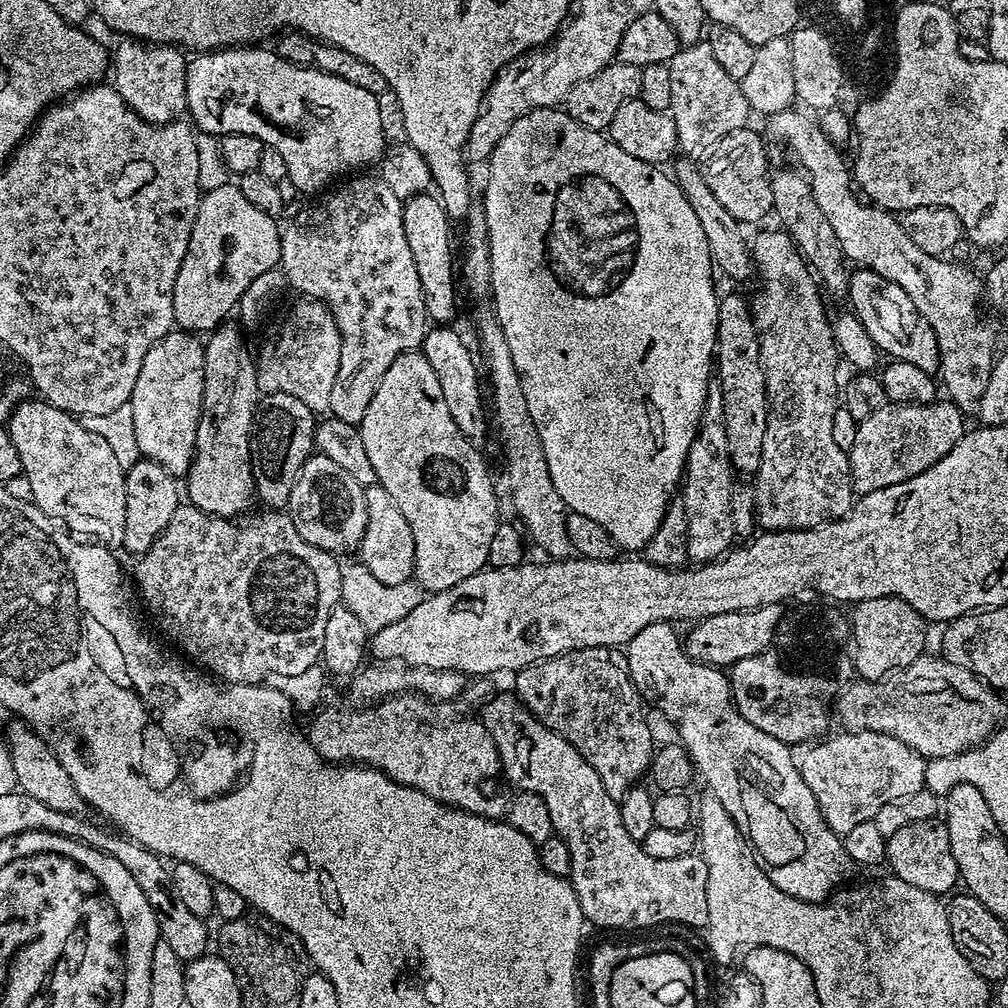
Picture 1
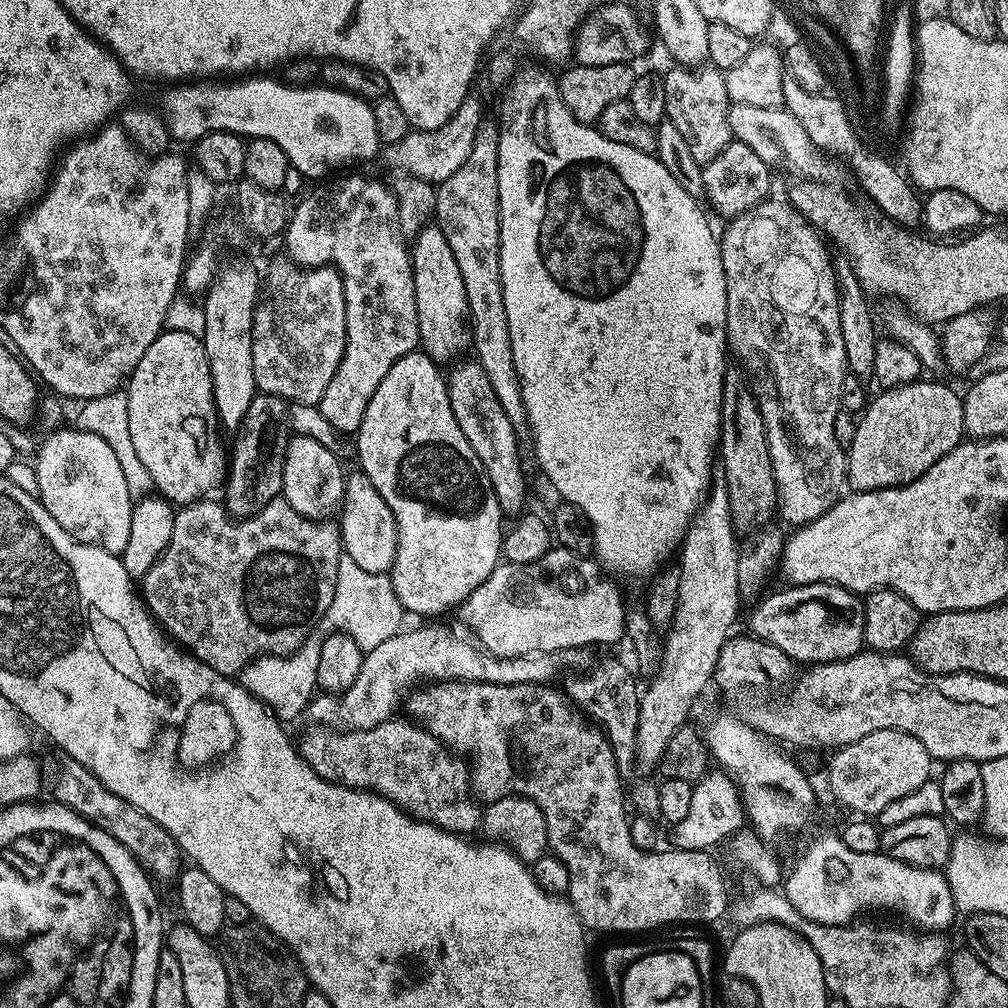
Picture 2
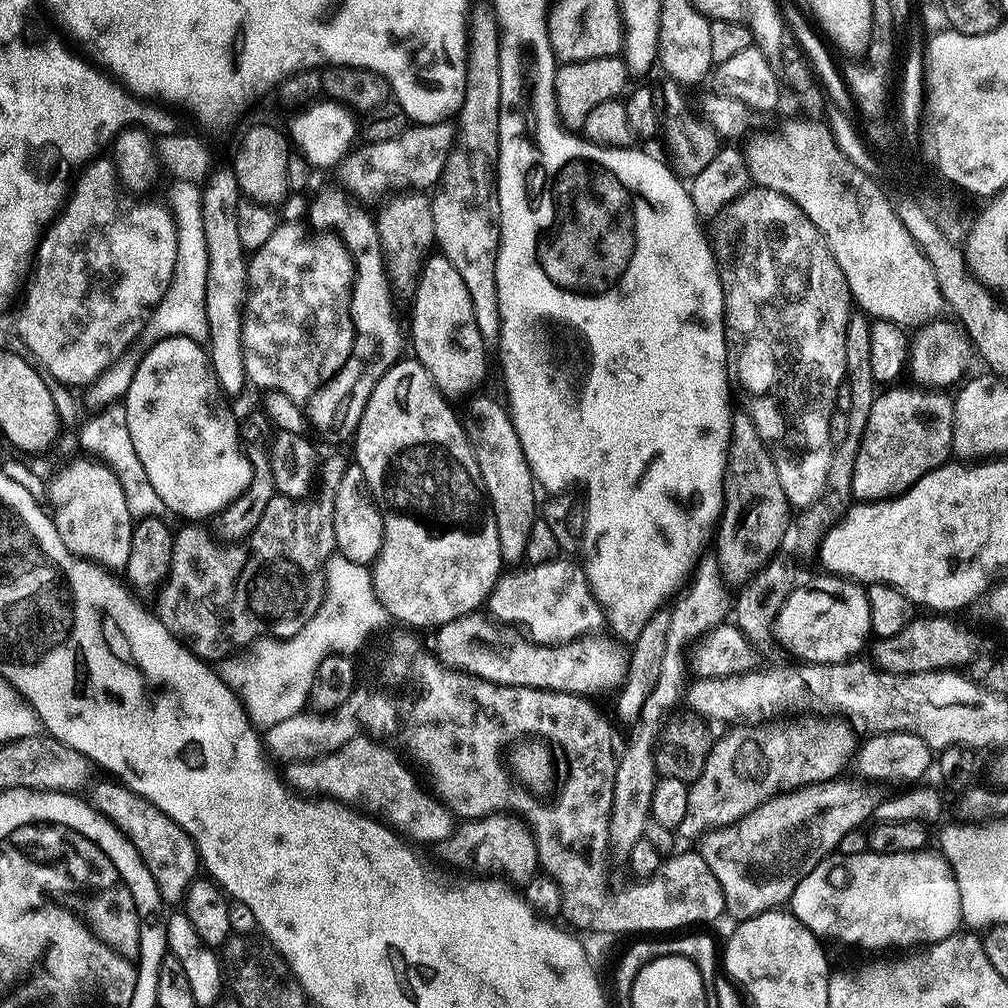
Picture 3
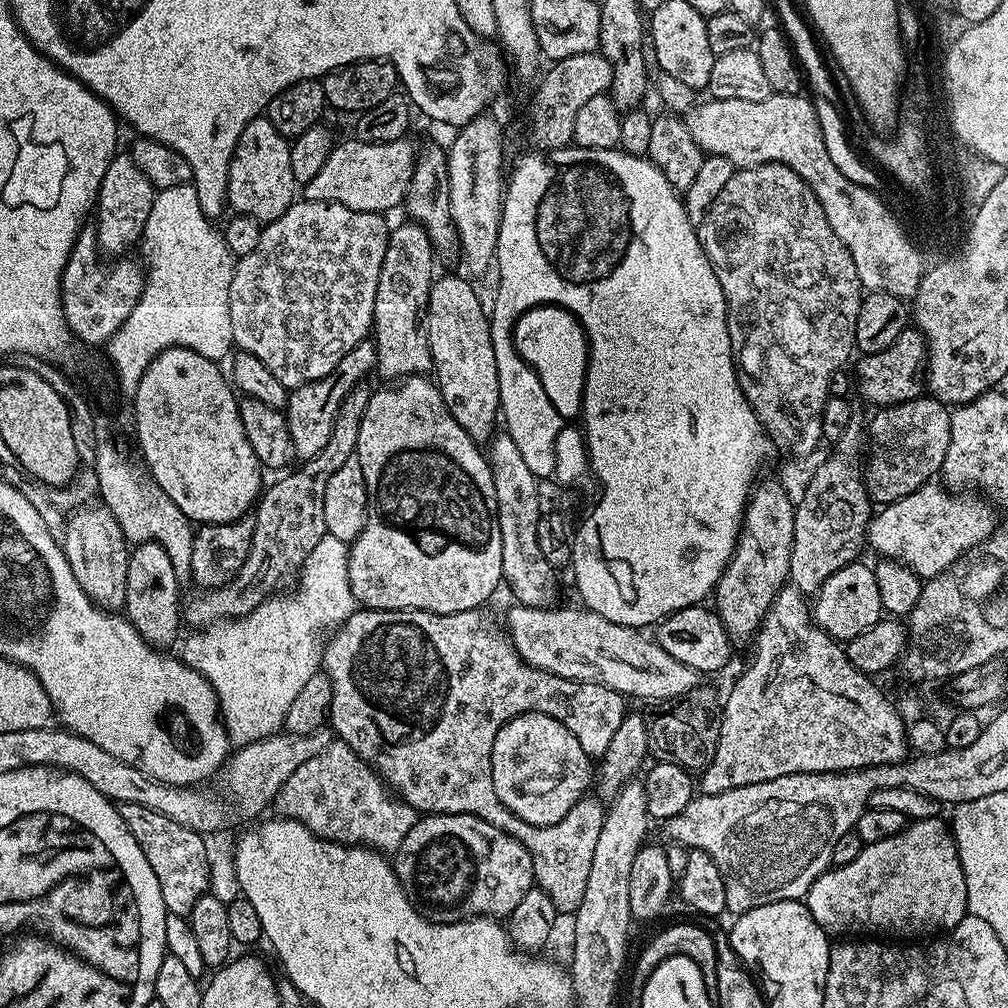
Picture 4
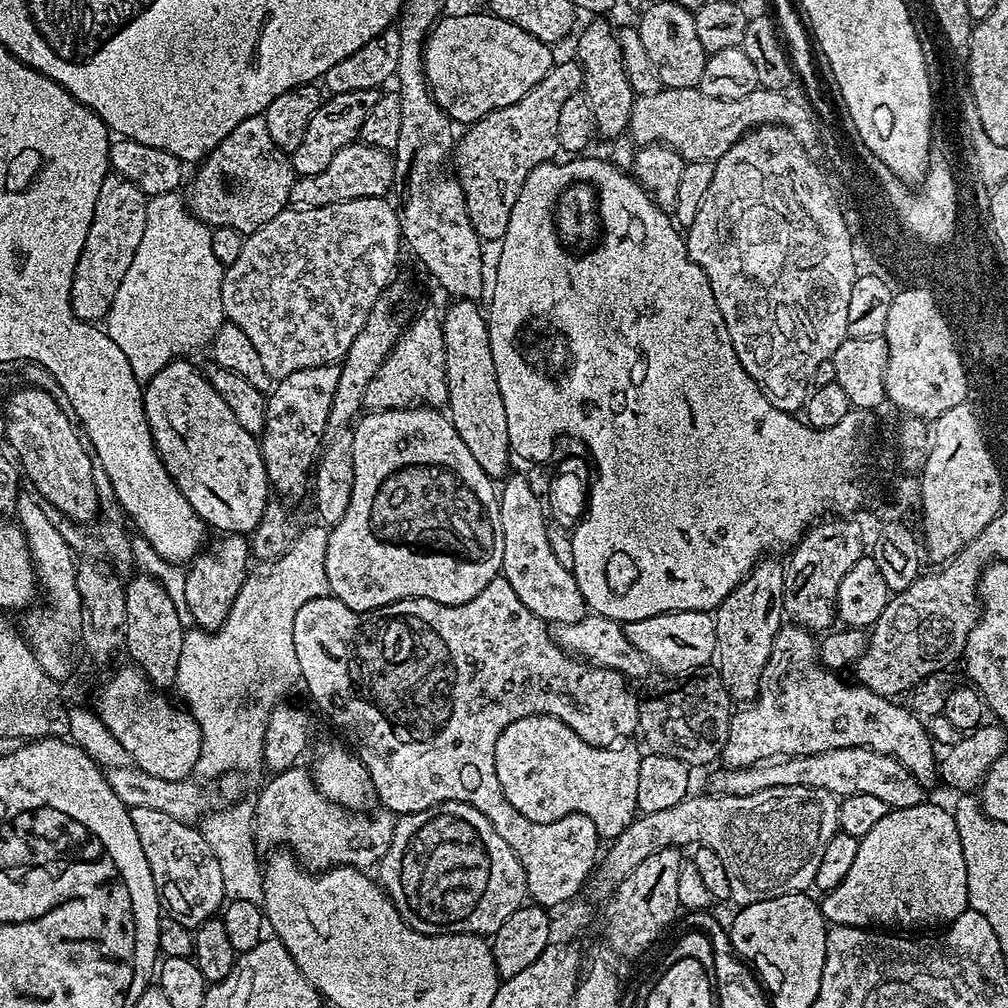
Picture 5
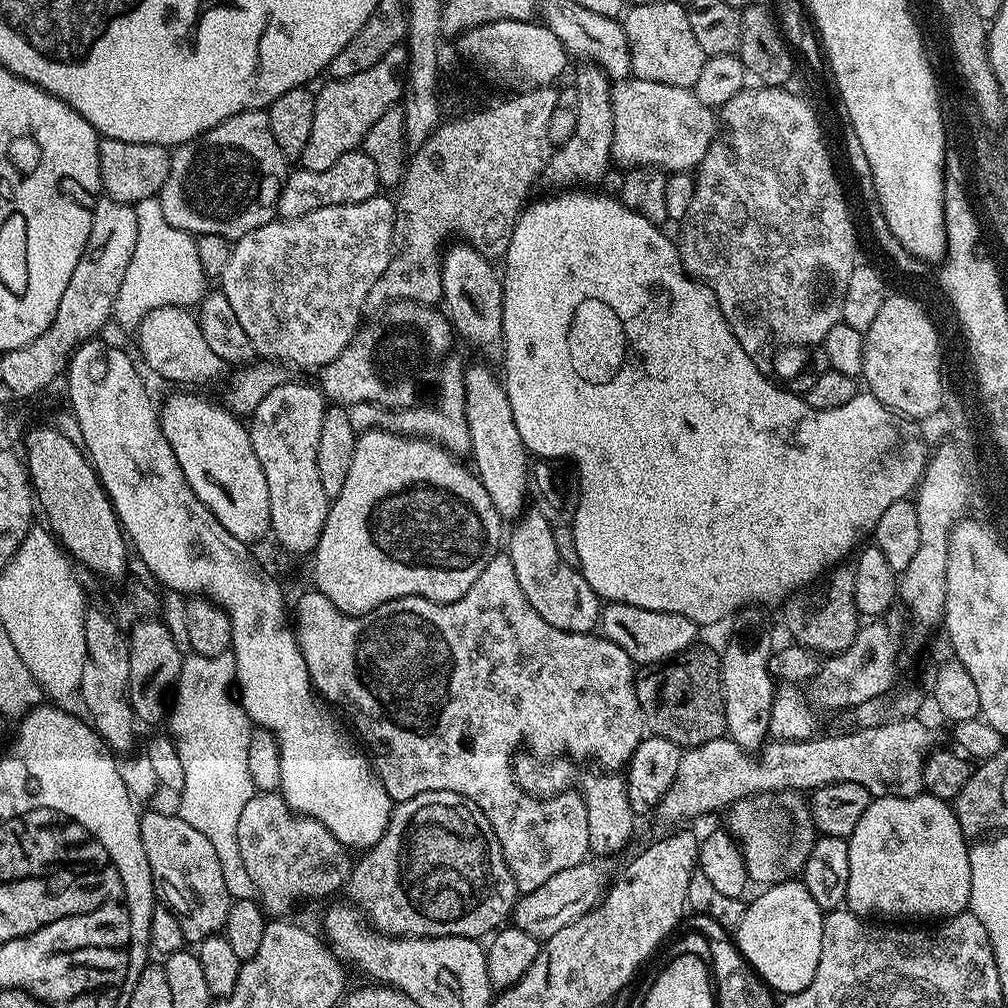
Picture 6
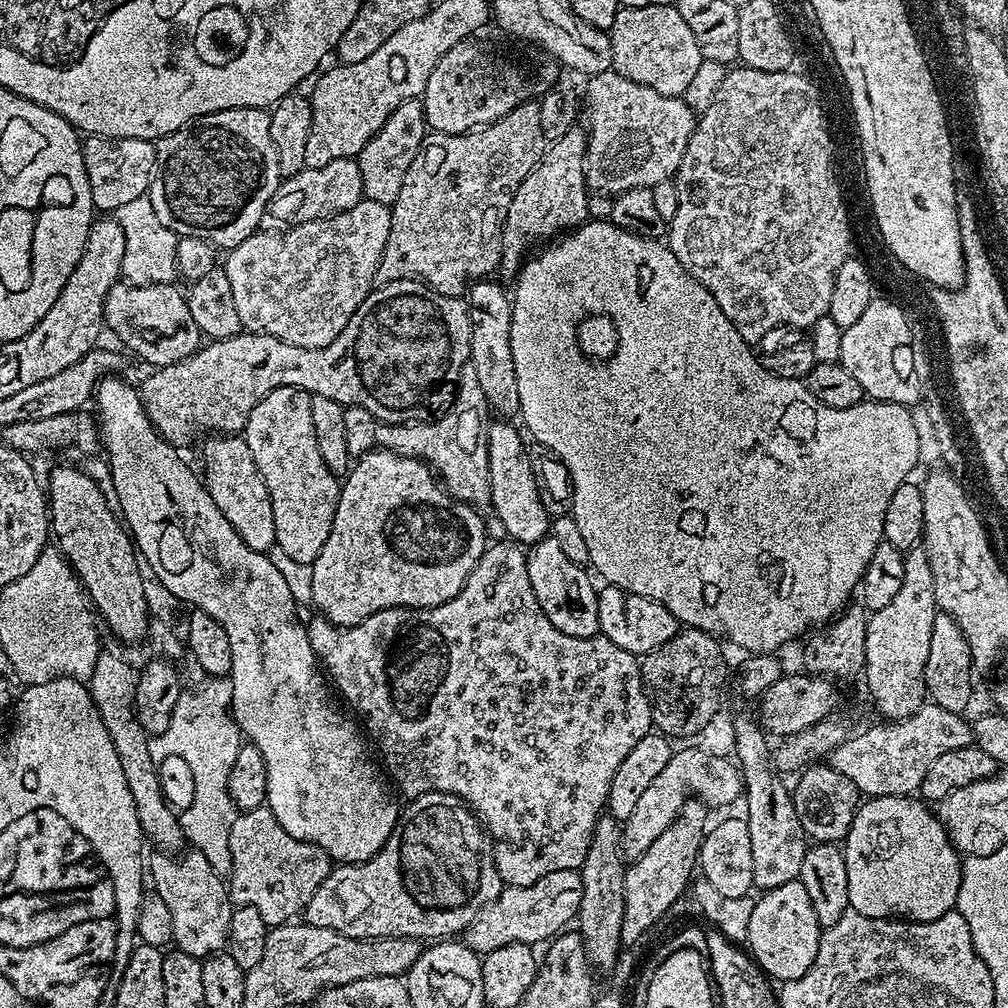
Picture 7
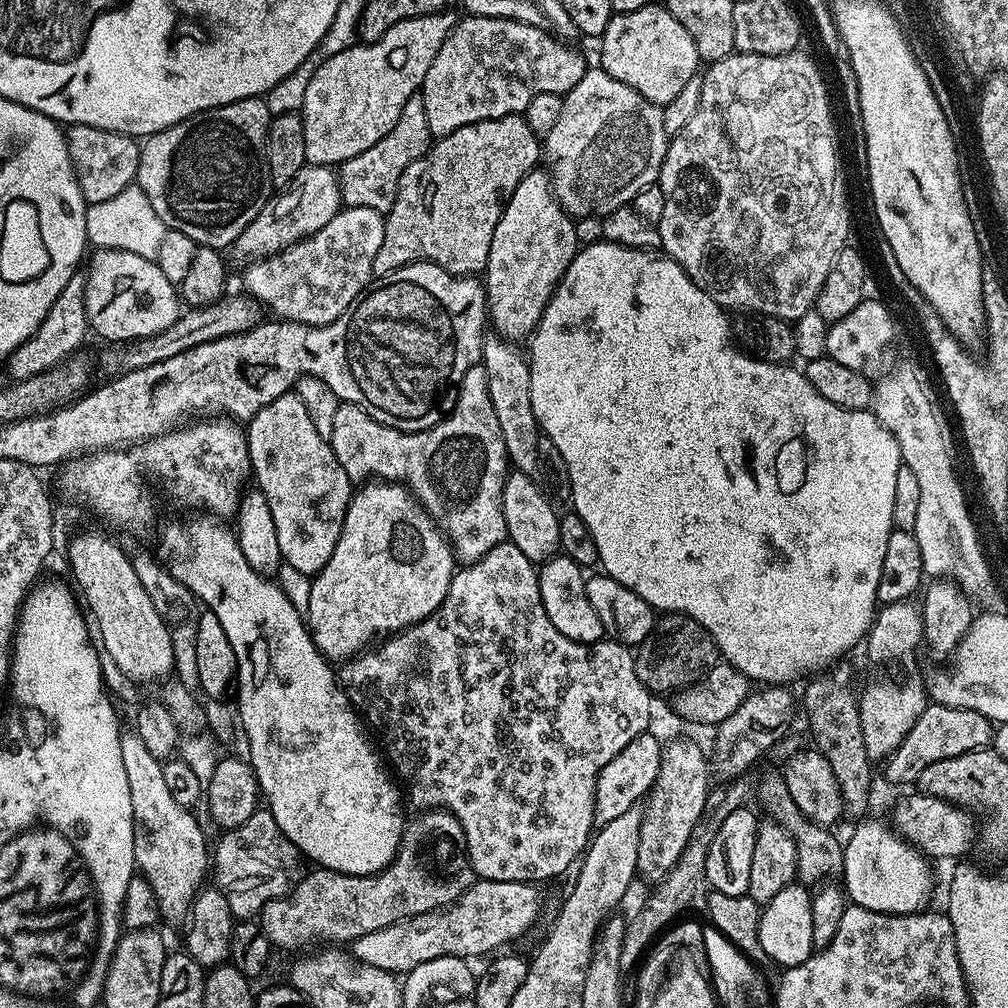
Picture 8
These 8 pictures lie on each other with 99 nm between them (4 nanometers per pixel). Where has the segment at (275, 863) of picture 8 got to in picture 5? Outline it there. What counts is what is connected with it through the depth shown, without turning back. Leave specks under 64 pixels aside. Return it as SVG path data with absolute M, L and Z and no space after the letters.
M307 767L287 768L268 779L272 780L265 782L254 803L254 840L257 845L283 846L312 870L372 870L379 865L390 848L390 838L394 836L397 817L393 813L387 810L376 810L371 814L350 812L341 804L327 800L316 789L316 781Z

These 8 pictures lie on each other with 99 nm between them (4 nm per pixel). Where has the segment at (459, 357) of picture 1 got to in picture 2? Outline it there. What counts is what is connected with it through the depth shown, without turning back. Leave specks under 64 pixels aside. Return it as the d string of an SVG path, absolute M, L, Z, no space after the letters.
M460 358L448 370L446 383L450 410L454 410L454 418L458 418L458 426L462 434L466 434L466 442L470 442L470 450L474 450L474 454L478 454L478 462L482 462L490 486L498 498L500 511L508 518L519 517L526 508L524 499L528 496L528 488L524 482L524 468L520 465L520 446L516 442L518 430L498 406L494 390L478 361Z

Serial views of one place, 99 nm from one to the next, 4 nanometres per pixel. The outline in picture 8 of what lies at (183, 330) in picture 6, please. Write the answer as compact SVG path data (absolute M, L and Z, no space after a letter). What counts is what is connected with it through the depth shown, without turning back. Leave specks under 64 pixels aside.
M102 248L91 253L92 265L86 268L84 281L84 301L86 302L86 318L89 329L96 332L104 342L131 342L146 336L162 334L180 317L182 300L178 295L177 285L162 274L155 259L147 260L138 254L130 254L124 250Z

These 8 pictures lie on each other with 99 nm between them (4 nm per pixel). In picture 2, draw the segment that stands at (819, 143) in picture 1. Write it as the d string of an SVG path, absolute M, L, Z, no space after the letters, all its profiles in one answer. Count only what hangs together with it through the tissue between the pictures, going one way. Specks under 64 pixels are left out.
M746 103L732 104L729 107L728 117L733 139L748 145L758 158L762 158L762 162L766 162L769 166L776 167L777 164L780 168L789 168L790 171L797 172L800 175L797 177L800 178L823 177L820 175L824 172L823 158L825 157L810 140L810 136L800 121L784 107L749 106Z

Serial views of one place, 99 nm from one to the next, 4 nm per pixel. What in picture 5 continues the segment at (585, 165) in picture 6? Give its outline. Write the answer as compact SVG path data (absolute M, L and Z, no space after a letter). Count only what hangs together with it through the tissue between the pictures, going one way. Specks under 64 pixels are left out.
M592 18L588 29L577 35L576 53L574 59L584 70L583 93L590 102L590 110L594 110L594 122L597 133L605 136L608 142L616 137L625 135L628 123L632 120L632 104L637 98L637 93L632 91L630 78L626 74L624 65L624 51L620 48L620 37L607 24L607 19Z

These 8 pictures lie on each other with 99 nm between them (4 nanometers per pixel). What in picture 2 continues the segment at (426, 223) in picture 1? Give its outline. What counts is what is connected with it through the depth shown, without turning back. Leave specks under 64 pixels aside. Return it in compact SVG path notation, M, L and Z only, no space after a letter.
M435 222L421 228L411 241L410 259L414 298L418 302L419 347L437 365L444 366L463 357L467 353L464 351L469 351L470 348L470 321L462 274L458 271L458 262L454 262L454 254L446 242L446 236Z

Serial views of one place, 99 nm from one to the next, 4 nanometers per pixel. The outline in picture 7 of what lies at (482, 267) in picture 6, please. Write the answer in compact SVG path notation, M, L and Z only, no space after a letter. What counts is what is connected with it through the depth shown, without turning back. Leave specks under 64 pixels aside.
M492 278L475 281L466 293L466 303L470 314L470 354L468 359L474 366L474 374L478 374L478 382L482 386L482 394L486 394L489 409L497 417L516 418L520 415L520 399L518 398L518 374L514 374L514 354L510 354L512 301L509 293L504 293L503 286L495 284L494 281L495 279Z

